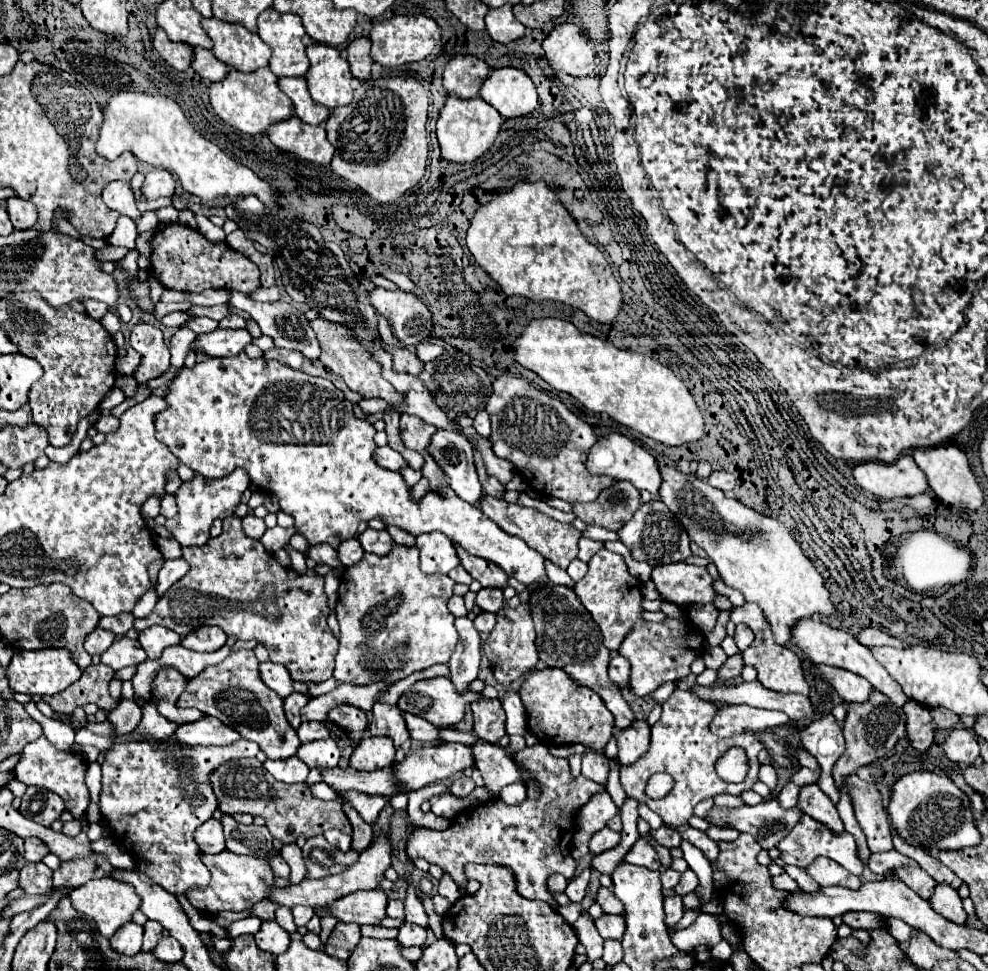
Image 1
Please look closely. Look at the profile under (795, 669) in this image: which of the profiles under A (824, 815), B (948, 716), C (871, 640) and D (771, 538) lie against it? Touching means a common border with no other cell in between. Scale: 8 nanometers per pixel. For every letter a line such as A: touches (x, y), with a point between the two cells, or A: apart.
A: apart
B: apart
C: apart
D: touches (768, 623)

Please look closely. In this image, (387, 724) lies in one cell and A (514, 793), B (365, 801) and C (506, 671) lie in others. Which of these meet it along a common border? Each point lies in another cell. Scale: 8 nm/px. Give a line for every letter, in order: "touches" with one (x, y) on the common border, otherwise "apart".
A: apart
B: apart
C: apart

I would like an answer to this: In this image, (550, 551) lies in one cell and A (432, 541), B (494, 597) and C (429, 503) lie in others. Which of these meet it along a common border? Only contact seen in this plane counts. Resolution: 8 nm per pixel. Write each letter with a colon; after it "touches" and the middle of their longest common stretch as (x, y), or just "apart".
A: apart
B: apart
C: touches (508, 533)

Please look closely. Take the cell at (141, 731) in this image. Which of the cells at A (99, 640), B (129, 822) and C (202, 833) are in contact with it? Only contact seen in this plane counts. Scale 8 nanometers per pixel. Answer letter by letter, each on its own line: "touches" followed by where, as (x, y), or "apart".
A: apart
B: touches (138, 739)
C: apart

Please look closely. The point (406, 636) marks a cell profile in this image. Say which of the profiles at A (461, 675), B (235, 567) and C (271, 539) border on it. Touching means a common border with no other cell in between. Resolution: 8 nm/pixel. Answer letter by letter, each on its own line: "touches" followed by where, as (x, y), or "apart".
A: touches (457, 639)
B: touches (335, 656)
C: apart

